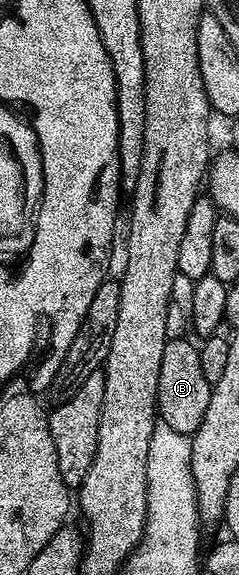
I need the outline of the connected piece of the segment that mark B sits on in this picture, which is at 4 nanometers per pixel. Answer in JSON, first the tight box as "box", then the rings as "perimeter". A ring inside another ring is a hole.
{"box":[157,337,211,435],"perimeter":[[[172,337],[165,343],[165,351],[161,354],[161,375],[157,375],[157,417],[162,424],[173,427],[173,431],[181,431],[188,435],[201,427],[201,419],[205,419],[205,411],[209,408],[211,382],[205,379],[201,371],[200,346],[187,337]]]}

